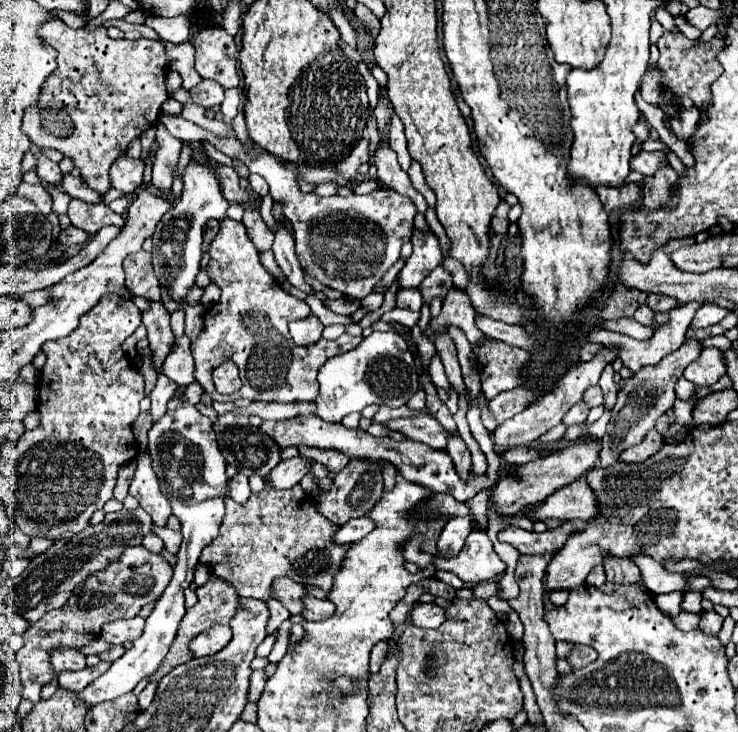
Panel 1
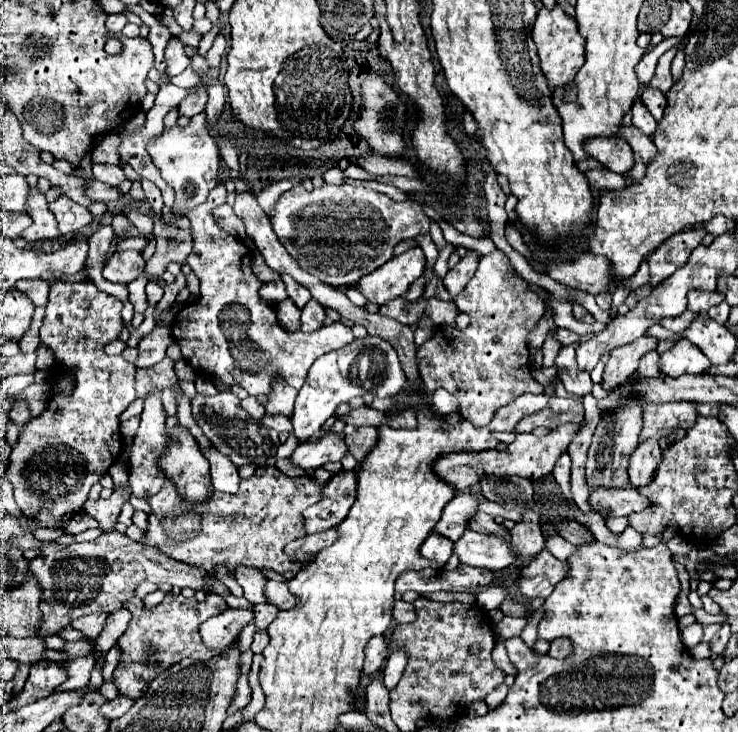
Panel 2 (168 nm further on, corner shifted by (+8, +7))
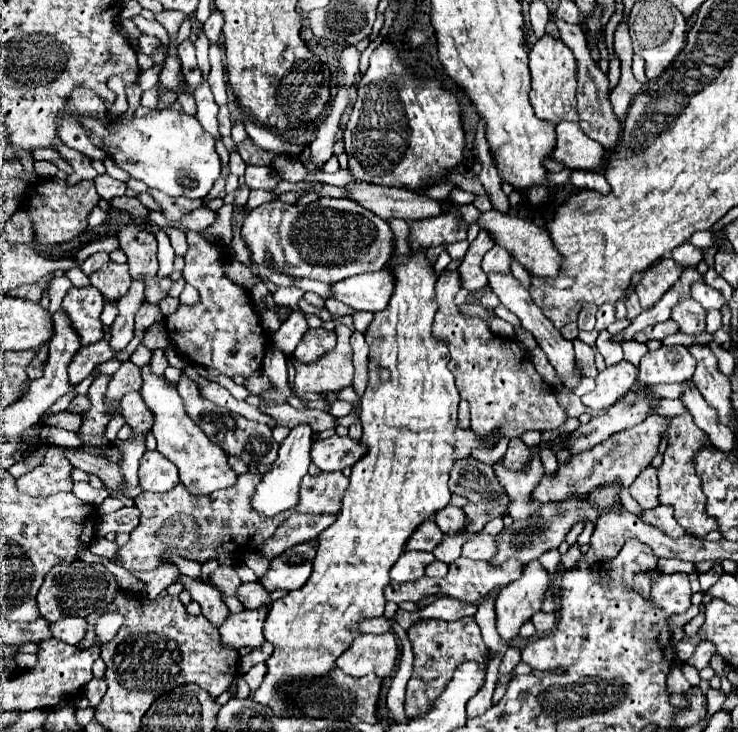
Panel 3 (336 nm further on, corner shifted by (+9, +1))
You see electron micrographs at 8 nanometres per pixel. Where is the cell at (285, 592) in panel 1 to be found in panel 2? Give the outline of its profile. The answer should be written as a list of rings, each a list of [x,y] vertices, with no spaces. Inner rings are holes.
[[[238,568],[236,570],[236,582],[244,588],[244,598],[252,604],[268,602],[264,594],[264,586],[268,582],[268,576],[264,576],[260,570],[252,568]]]

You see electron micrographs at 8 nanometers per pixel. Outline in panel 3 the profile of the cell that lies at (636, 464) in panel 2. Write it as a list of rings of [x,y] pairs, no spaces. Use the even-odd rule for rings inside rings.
[[[649,466],[649,468],[641,470],[641,474],[631,484],[629,492],[641,504],[643,510],[657,508],[661,504],[661,502],[657,502],[657,496],[659,496],[659,488],[657,488],[657,468]]]

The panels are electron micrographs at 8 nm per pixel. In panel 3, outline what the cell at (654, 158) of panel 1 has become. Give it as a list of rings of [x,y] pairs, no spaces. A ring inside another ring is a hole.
[[[561,122],[555,126],[557,142],[549,158],[561,162],[569,170],[601,170],[605,166],[605,150],[601,144],[585,136],[577,122]]]

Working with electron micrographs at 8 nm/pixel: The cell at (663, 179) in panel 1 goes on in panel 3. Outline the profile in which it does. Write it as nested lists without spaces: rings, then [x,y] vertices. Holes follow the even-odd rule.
[[[557,20],[557,28],[561,32],[561,40],[567,44],[567,48],[571,48],[571,52],[575,54],[575,60],[577,60],[577,108],[579,108],[579,118],[581,118],[581,130],[587,136],[591,136],[591,140],[597,140],[603,148],[611,150],[613,144],[619,142],[621,122],[611,112],[611,104],[609,104],[609,80],[597,68],[597,62],[593,62],[581,26]]]

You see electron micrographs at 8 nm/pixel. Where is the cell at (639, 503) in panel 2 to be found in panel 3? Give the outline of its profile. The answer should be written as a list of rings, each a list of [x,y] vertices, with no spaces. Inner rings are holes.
[[[659,506],[657,510],[649,510],[649,512],[643,512],[643,522],[651,524],[651,526],[657,526],[661,532],[665,532],[667,536],[671,538],[681,538],[685,536],[685,530],[677,524],[677,520],[673,518],[673,508],[669,506]]]

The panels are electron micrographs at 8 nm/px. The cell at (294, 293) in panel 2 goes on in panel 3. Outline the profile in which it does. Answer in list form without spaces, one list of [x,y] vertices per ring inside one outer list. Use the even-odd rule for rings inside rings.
[[[293,310],[293,314],[281,324],[281,328],[273,334],[273,344],[283,352],[283,354],[293,354],[295,346],[301,342],[301,336],[309,330],[305,314],[301,310]]]

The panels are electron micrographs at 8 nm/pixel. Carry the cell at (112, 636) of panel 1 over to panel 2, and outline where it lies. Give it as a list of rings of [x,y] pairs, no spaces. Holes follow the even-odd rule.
[[[90,614],[90,616],[78,618],[76,622],[72,622],[72,626],[94,640],[102,634],[102,630],[106,626],[106,618],[108,618],[108,614]]]

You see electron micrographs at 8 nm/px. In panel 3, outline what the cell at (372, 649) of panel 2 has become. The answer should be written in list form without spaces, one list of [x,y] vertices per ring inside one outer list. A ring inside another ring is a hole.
[[[393,632],[379,636],[363,634],[353,640],[353,644],[337,658],[337,668],[345,674],[361,678],[369,672],[375,672],[381,678],[387,678],[399,660],[399,644]]]

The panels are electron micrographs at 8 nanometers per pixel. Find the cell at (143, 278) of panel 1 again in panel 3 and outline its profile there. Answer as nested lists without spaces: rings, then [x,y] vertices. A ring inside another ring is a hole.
[[[107,262],[105,266],[101,266],[93,276],[89,276],[89,280],[93,280],[93,286],[103,294],[105,300],[115,302],[121,296],[125,296],[129,284],[133,282],[127,272],[127,264],[115,264],[115,262]]]

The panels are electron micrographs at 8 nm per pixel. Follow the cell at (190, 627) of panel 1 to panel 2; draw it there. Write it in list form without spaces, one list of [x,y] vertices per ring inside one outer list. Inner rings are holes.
[[[170,592],[158,606],[150,610],[142,608],[140,598],[132,598],[130,602],[126,602],[126,608],[132,610],[132,620],[128,624],[128,630],[118,640],[118,646],[122,648],[122,656],[120,656],[118,668],[114,670],[114,684],[118,686],[120,694],[126,694],[130,698],[140,698],[148,690],[150,680],[154,680],[170,664],[180,662],[182,658],[208,660],[214,654],[218,654],[218,650],[210,650],[202,644],[198,626],[206,618],[216,616],[228,608],[222,596],[208,594],[204,602],[198,602],[196,598],[182,600],[182,596],[174,596]],[[136,662],[142,662],[142,664],[136,664]]]

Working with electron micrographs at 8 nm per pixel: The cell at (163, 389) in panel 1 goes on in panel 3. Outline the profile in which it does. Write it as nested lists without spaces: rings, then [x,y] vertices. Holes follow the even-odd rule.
[[[147,450],[139,466],[139,484],[149,492],[169,492],[175,484],[179,484],[179,474],[173,462],[169,462],[157,450]]]

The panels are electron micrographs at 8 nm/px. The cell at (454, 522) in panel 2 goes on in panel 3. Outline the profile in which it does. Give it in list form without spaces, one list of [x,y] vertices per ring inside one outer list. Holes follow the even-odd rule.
[[[425,520],[425,524],[421,524],[417,532],[413,532],[413,540],[409,540],[409,548],[405,548],[405,552],[409,550],[431,552],[441,540],[443,540],[443,532],[437,528],[437,524],[433,520]]]

